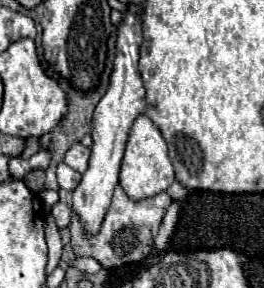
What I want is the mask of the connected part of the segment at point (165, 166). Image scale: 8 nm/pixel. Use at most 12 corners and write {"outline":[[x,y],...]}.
{"outline":[[139,115],[123,155],[121,187],[153,197],[175,181],[161,131]]}

